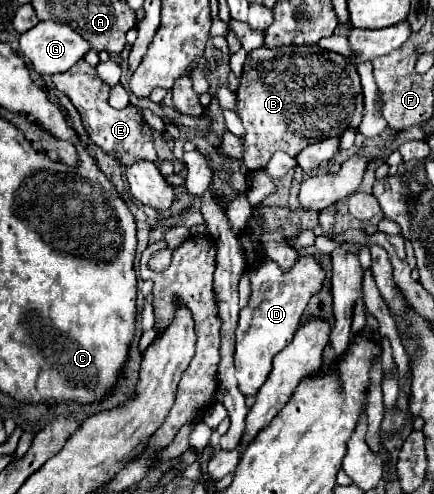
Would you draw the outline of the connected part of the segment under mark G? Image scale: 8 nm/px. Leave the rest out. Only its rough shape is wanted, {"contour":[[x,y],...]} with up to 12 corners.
{"contour":[[38,22],[20,50],[40,74],[72,68],[92,46],[68,24]]}

